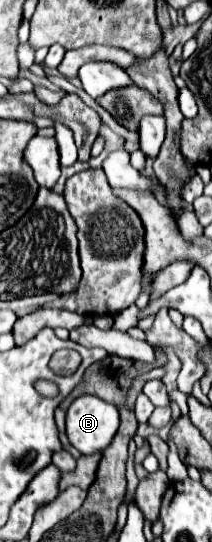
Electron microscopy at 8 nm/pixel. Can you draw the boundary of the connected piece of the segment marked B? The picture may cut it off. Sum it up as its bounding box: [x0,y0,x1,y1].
[67,394,119,454]

